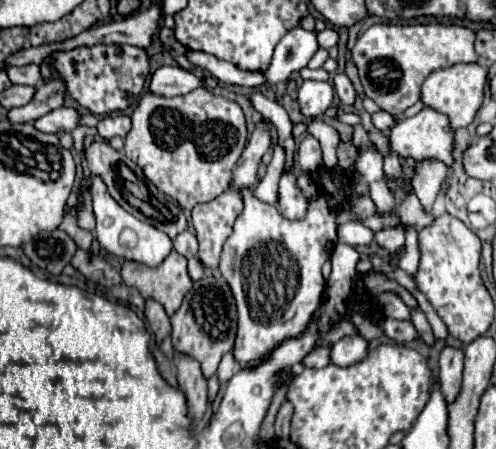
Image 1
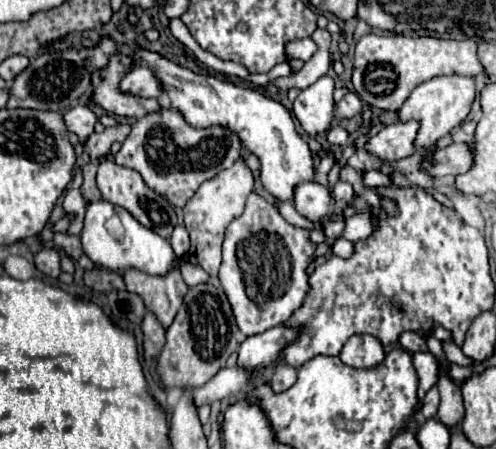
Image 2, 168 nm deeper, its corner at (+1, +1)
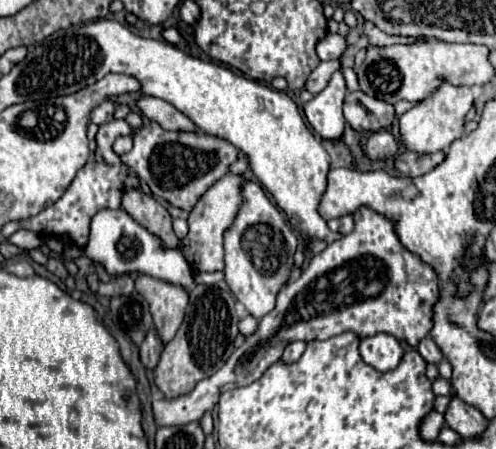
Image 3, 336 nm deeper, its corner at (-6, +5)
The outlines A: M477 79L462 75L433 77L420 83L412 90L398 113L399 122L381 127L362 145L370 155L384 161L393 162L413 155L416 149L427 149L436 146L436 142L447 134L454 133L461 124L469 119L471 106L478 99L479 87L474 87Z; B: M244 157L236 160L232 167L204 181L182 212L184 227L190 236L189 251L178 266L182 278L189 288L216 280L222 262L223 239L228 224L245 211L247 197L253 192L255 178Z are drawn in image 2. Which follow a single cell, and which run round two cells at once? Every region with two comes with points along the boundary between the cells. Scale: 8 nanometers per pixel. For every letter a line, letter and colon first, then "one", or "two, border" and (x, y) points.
A: two, border (399, 122), (414, 120), (418, 124), (413, 138), (413, 144), (416, 148)
B: two, border (184, 259), (198, 265), (208, 275), (210, 280)

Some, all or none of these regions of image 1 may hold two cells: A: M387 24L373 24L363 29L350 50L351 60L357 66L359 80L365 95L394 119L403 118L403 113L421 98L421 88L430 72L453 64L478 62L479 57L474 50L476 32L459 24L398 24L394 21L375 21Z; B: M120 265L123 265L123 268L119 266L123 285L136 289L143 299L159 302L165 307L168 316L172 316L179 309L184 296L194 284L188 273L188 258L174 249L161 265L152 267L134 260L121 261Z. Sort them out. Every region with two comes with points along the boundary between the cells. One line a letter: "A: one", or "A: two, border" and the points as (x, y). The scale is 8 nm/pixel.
A: one
B: one

